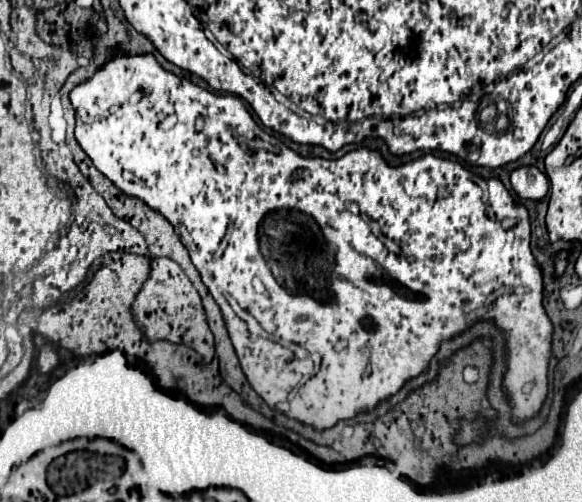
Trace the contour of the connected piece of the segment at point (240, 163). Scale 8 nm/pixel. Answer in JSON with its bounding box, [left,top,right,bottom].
[71,53,553,429]

